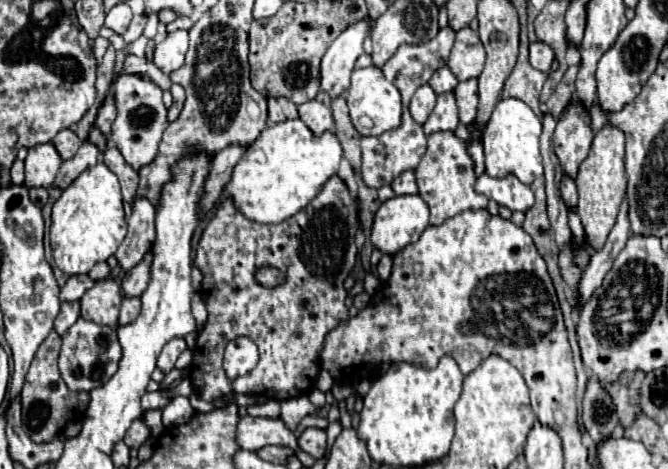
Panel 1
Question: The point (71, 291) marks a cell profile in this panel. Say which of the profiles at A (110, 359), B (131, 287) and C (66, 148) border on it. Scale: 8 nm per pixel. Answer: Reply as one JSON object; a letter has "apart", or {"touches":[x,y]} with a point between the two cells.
{"A":"apart","B":"apart","C":"apart"}

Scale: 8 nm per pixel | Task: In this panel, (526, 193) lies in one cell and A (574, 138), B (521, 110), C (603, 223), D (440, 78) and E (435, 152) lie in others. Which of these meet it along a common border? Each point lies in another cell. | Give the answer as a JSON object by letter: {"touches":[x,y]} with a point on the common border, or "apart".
{"A":"apart","B":{"touches":[507,176]},"C":"apart","D":"apart","E":{"touches":[478,192]}}

